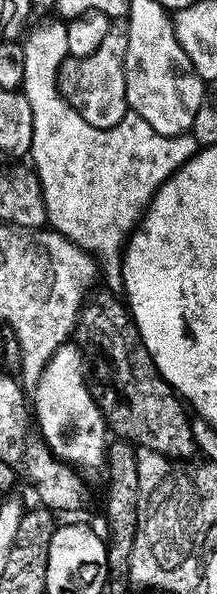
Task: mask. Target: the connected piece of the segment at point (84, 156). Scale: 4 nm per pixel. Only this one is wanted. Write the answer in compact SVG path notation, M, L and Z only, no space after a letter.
M52 17L49 23L40 23L32 32L29 30L23 36L22 46L24 48L24 56L26 57L26 73L24 74L24 86L22 88L26 101L30 101L30 113L34 113L34 137L32 138L32 149L30 152L30 163L34 168L36 175L40 178L40 188L42 189L42 197L44 198L44 208L48 214L47 226L53 231L57 231L59 235L64 235L67 239L71 239L74 245L78 245L84 251L88 252L93 259L98 261L99 270L102 272L102 279L109 283L111 290L116 293L123 292L124 289L124 264L122 262L122 248L128 242L128 236L136 230L143 214L148 210L148 204L152 202L152 198L156 196L156 190L164 184L164 182L173 175L178 168L181 167L191 155L196 154L198 144L196 138L190 133L182 135L163 135L147 123L142 117L138 117L135 113L129 113L122 117L122 121L113 127L95 127L86 121L82 121L82 117L72 106L60 96L58 89L58 69L63 59L69 58L68 46L66 45L66 33L68 32L68 23L61 21L59 18Z

